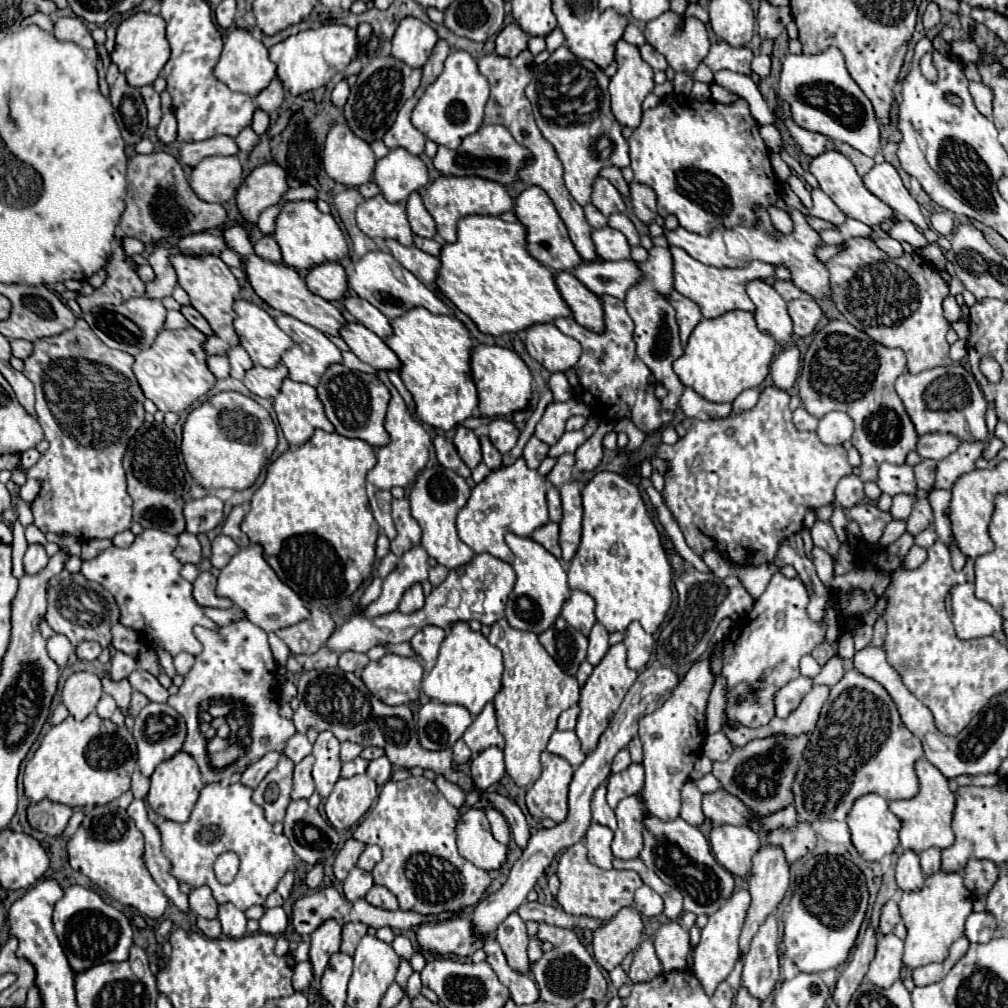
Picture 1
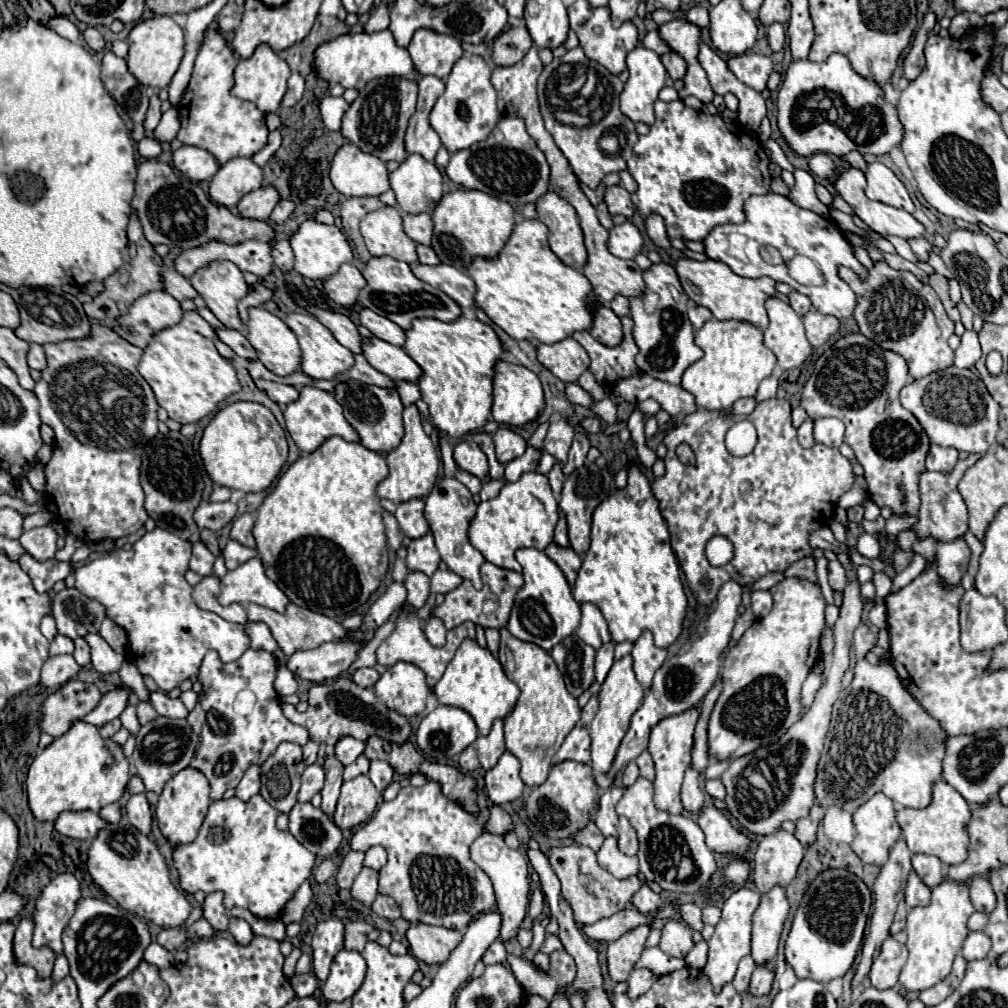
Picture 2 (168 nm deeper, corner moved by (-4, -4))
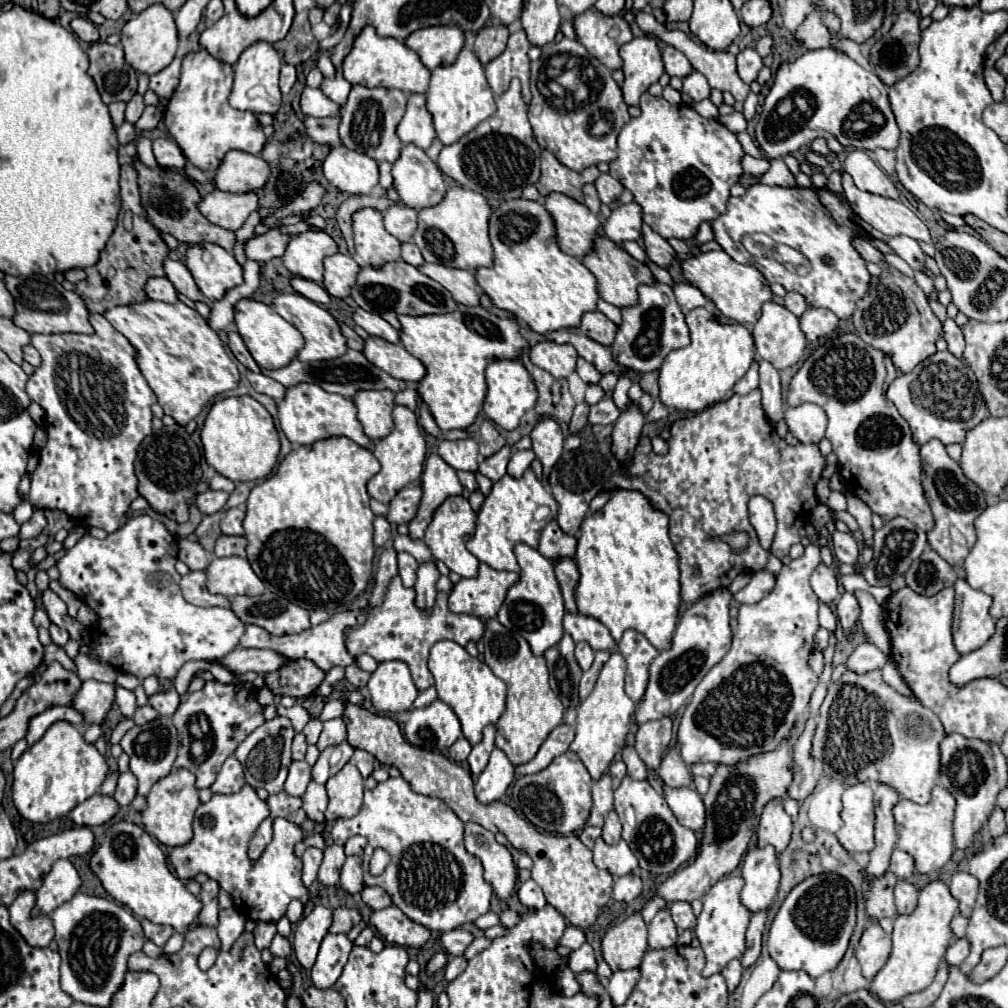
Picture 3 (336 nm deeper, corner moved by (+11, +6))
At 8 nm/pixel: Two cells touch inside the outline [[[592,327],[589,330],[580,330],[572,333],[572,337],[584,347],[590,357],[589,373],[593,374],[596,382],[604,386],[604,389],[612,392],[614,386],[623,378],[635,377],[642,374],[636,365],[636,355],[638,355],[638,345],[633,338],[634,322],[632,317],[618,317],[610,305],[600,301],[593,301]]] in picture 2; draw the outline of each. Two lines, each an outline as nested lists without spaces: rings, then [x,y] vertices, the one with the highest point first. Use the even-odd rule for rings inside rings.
[[[593,301],[591,336],[601,344],[616,347],[623,340],[623,326],[621,317],[616,316],[610,305],[600,301]]]
[[[630,315],[622,316],[621,323],[623,340],[616,347],[601,344],[591,336],[589,330],[573,332],[571,337],[588,353],[588,357],[590,357],[589,373],[593,374],[596,382],[609,392],[612,392],[614,386],[623,378],[642,374],[635,361],[639,349],[633,338],[632,317]]]

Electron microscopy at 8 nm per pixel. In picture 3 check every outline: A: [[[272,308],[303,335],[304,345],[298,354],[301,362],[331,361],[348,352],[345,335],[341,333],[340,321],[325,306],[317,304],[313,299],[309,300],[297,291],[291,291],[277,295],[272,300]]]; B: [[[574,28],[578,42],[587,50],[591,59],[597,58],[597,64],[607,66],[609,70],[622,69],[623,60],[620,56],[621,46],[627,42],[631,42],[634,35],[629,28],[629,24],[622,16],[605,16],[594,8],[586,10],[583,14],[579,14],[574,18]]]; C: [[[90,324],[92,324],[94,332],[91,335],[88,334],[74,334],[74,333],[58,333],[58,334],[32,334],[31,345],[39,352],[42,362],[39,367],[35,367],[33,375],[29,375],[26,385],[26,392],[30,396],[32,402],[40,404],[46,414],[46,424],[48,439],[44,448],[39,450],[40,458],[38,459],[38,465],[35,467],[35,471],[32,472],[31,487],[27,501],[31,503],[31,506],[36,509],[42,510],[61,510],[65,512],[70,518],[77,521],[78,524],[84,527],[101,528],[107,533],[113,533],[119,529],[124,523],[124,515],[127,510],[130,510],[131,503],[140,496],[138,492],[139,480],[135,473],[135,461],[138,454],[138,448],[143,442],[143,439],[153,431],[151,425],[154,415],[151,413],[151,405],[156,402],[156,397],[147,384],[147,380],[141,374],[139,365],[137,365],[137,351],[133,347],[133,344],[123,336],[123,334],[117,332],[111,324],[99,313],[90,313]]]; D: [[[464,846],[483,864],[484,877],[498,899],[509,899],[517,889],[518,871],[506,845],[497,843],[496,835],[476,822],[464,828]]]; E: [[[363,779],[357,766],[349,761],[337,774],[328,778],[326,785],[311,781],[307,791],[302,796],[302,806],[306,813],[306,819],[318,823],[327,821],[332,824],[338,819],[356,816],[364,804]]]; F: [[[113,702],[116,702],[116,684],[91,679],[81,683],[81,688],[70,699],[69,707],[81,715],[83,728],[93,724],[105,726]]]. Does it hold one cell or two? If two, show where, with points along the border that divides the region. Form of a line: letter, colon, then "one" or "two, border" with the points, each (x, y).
A: one
B: one
C: one
D: one
E: two, border (326, 785), (327, 804), (324, 812), (326, 820)
F: one

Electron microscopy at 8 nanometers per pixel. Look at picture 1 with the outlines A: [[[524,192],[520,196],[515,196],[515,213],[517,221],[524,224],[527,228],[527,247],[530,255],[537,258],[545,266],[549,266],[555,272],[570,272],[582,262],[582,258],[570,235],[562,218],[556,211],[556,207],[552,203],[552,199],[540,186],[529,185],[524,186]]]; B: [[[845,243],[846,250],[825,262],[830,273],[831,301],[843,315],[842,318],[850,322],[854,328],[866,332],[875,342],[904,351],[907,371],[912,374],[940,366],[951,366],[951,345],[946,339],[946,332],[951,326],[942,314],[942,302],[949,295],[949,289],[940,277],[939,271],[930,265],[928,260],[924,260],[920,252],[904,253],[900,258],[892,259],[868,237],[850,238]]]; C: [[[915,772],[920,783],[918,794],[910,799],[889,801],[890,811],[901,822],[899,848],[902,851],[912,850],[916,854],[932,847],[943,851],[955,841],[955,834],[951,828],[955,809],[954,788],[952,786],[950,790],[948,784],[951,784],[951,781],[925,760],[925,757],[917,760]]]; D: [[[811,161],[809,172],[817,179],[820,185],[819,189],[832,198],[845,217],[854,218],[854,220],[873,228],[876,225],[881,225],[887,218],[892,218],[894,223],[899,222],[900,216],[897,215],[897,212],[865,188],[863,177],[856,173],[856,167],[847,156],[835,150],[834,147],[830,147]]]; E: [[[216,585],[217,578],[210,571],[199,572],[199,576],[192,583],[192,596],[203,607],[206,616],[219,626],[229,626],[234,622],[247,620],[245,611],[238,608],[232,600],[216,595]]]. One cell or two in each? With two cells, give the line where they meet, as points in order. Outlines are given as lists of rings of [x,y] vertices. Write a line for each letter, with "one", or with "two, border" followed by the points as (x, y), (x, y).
A: one
B: one
C: one
D: one
E: two, border (234, 605), (229, 608), (203, 607)

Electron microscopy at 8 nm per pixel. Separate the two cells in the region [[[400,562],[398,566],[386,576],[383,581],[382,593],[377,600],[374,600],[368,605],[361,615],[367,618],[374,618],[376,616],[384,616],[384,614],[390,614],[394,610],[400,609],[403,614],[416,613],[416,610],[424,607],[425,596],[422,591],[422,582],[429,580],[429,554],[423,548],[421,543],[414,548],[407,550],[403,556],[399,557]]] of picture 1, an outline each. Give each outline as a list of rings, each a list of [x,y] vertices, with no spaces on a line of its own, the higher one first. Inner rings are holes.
[[[421,543],[407,550],[399,558],[398,566],[383,579],[380,597],[368,605],[361,615],[374,618],[394,612],[398,609],[402,595],[410,586],[429,580],[429,554]]]
[[[417,583],[410,586],[410,588],[404,592],[398,605],[401,613],[416,613],[416,610],[424,607],[425,596],[422,589],[422,584]]]

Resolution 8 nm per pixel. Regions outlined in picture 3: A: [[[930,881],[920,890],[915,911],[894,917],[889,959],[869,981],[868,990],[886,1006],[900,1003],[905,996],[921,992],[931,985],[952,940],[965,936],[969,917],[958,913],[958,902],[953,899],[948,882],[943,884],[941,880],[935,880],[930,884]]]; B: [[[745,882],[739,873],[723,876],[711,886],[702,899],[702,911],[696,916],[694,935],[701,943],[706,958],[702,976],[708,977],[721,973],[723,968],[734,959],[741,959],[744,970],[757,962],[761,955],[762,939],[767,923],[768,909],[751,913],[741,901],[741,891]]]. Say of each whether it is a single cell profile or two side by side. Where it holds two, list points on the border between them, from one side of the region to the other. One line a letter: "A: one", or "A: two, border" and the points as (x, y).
A: two, border (957, 913), (950, 919), (949, 923), (954, 938)
B: two, border (752, 913), (746, 927), (745, 949), (741, 958)

